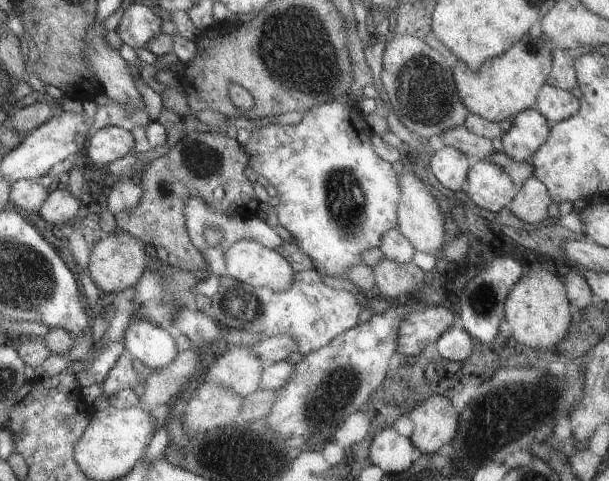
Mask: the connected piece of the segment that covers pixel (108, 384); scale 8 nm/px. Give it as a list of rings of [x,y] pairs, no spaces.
[[[123,351],[111,366],[106,378],[99,385],[102,393],[107,397],[119,390],[127,388],[131,390],[132,387],[139,385],[139,383],[143,385],[147,379],[147,376],[143,377],[135,372],[135,369],[131,366],[131,360],[132,357]]]

